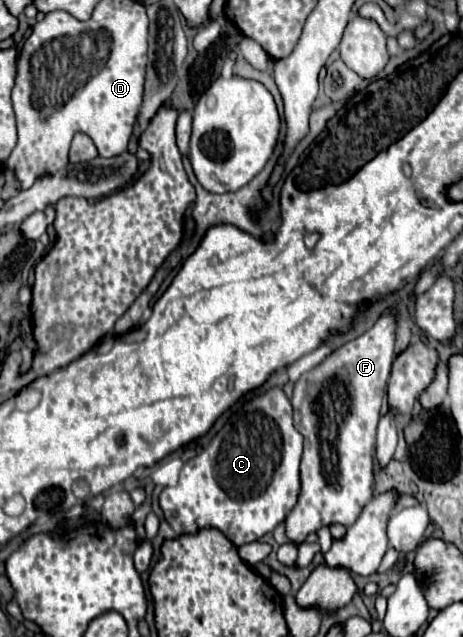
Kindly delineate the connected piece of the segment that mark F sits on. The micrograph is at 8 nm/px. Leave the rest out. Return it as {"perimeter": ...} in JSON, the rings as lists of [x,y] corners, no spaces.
{"perimeter":[[[385,309],[377,323],[367,329],[357,339],[335,349],[327,355],[319,365],[303,373],[293,387],[291,405],[295,413],[295,429],[303,435],[303,459],[301,459],[301,491],[295,507],[287,515],[287,537],[293,543],[303,543],[309,533],[315,533],[323,525],[339,523],[339,525],[353,525],[361,515],[363,507],[373,497],[375,475],[373,475],[373,449],[375,449],[375,429],[381,417],[381,405],[385,397],[385,385],[389,379],[391,363],[395,357],[395,329],[397,321],[391,309]]]}

